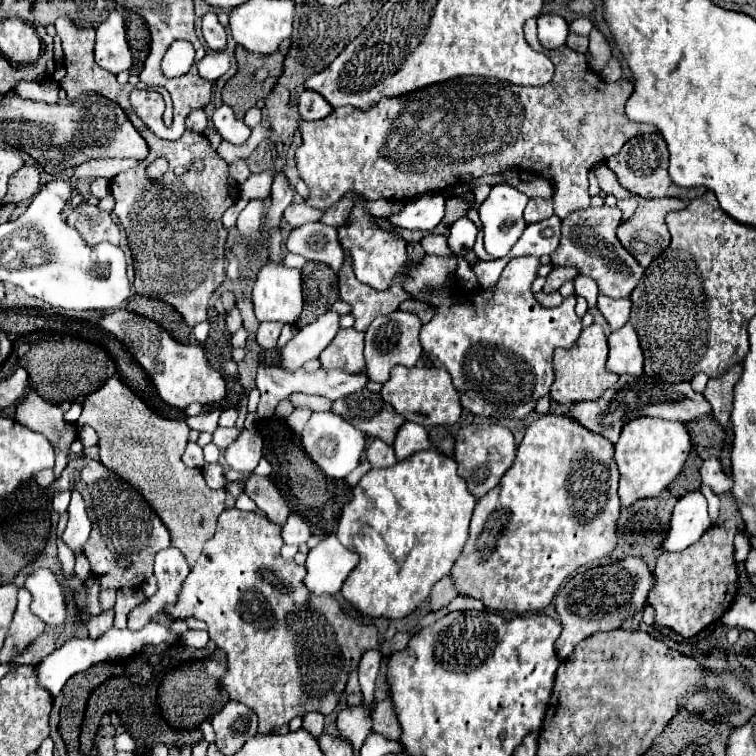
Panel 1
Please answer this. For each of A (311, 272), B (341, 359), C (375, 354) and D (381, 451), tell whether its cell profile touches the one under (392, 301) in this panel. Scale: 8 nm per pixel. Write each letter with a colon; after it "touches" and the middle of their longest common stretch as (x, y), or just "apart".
A: touches (338, 285)
B: touches (359, 329)
C: touches (378, 316)
D: apart

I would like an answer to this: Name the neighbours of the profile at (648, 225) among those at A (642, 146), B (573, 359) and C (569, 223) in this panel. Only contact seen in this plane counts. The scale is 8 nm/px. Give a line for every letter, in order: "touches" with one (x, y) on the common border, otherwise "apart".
A: touches (663, 197)
B: apart
C: touches (626, 248)

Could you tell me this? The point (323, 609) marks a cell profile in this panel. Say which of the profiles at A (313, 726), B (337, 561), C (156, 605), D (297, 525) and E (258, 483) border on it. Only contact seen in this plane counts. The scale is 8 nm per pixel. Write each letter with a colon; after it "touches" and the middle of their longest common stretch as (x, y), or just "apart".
A: touches (314, 711)
B: touches (312, 591)
C: touches (180, 591)
D: touches (281, 535)
E: touches (268, 518)

